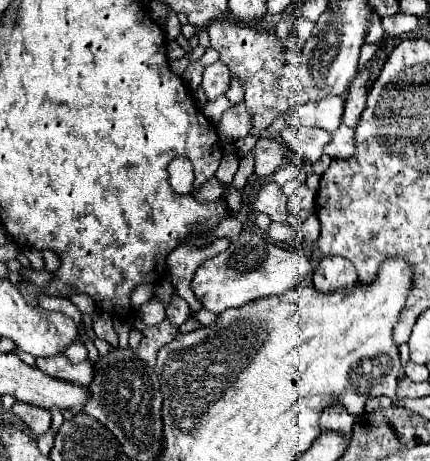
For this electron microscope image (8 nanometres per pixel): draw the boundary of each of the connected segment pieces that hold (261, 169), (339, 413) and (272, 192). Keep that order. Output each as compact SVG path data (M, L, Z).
M259 140L253 148L255 156L255 176L267 178L283 164L283 148L277 140Z
M337 404L329 406L319 420L321 434L325 434L327 430L335 430L337 434L347 434L347 438L353 434L353 424L355 424L355 418L343 406L337 406Z
M275 182L263 184L253 200L253 208L257 212L267 214L273 222L287 222L287 196L281 192L281 186Z

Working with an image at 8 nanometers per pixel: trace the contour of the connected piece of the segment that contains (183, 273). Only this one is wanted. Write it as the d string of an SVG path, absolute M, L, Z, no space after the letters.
M219 238L205 248L195 248L195 246L177 246L169 258L169 278L175 284L177 294L183 298L190 306L192 312L197 312L203 307L195 298L191 288L191 280L195 274L195 268L199 268L207 258L213 258L215 254L223 252L231 244L229 238Z

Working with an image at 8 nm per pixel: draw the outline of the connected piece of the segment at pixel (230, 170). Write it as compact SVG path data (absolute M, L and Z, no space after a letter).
M225 154L223 160L221 160L221 164L219 164L219 168L217 168L217 172L215 172L215 178L219 178L223 184L231 184L233 176L237 172L237 166L239 166L237 156Z

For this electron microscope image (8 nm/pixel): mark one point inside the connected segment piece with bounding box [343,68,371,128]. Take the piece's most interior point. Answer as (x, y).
(357, 98)

